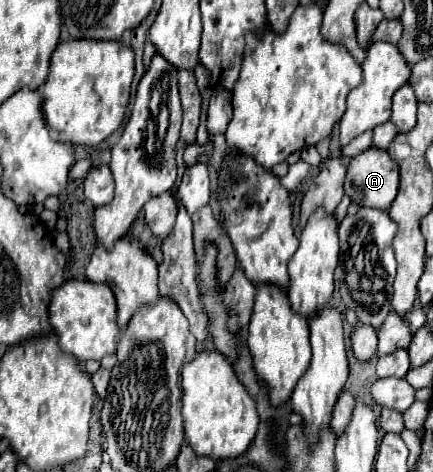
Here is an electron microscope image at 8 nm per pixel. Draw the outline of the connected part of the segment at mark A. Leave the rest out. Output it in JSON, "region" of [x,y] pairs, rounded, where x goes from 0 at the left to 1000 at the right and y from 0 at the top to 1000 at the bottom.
{"region":[[[852,311],[811,337],[806,362],[797,375],[797,409],[811,417],[820,434],[871,439],[871,443],[894,447],[917,417],[917,396],[921,396],[921,354],[889,316]]]}

